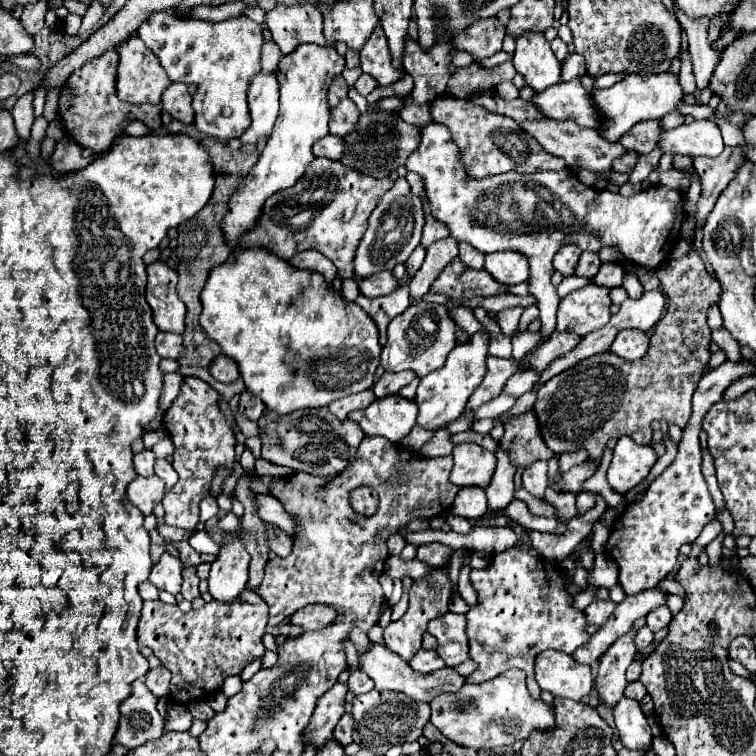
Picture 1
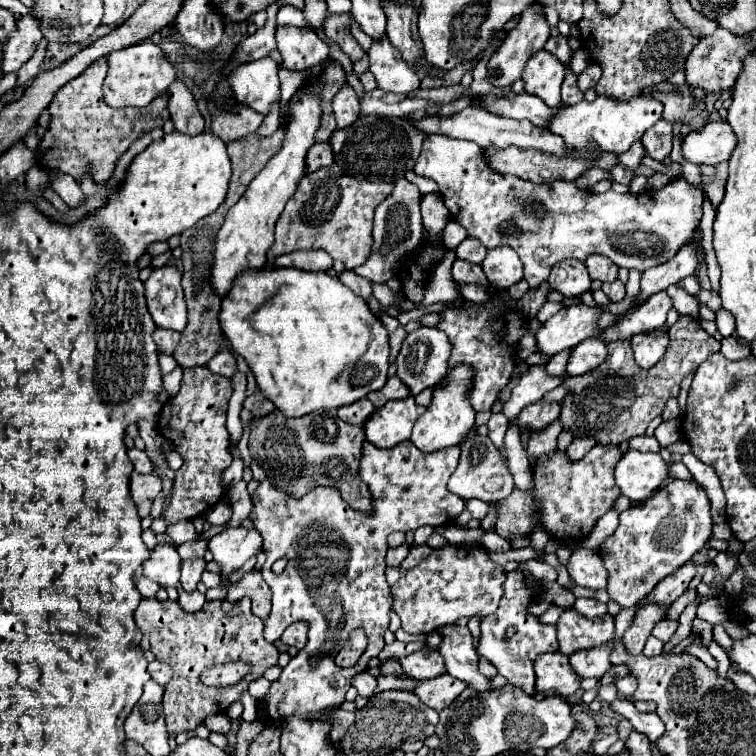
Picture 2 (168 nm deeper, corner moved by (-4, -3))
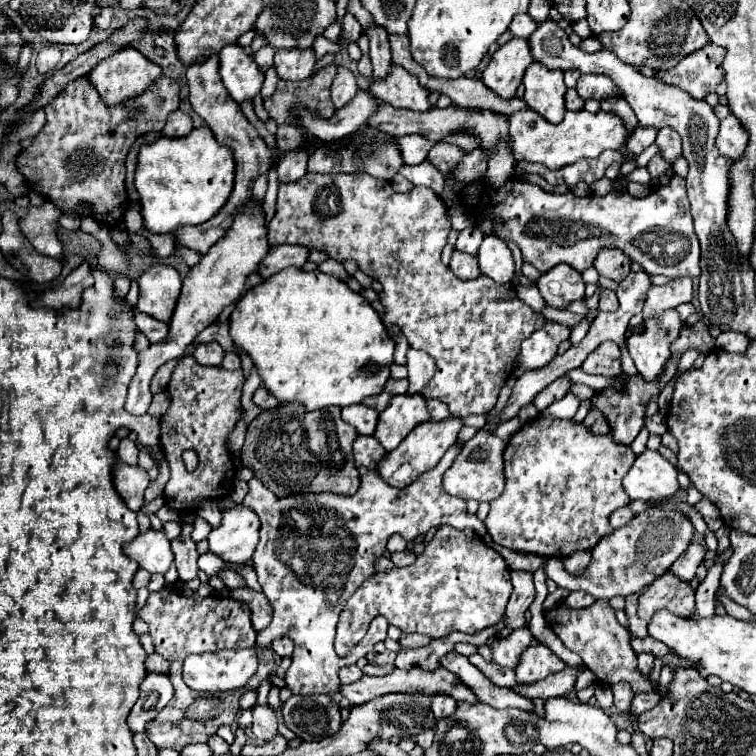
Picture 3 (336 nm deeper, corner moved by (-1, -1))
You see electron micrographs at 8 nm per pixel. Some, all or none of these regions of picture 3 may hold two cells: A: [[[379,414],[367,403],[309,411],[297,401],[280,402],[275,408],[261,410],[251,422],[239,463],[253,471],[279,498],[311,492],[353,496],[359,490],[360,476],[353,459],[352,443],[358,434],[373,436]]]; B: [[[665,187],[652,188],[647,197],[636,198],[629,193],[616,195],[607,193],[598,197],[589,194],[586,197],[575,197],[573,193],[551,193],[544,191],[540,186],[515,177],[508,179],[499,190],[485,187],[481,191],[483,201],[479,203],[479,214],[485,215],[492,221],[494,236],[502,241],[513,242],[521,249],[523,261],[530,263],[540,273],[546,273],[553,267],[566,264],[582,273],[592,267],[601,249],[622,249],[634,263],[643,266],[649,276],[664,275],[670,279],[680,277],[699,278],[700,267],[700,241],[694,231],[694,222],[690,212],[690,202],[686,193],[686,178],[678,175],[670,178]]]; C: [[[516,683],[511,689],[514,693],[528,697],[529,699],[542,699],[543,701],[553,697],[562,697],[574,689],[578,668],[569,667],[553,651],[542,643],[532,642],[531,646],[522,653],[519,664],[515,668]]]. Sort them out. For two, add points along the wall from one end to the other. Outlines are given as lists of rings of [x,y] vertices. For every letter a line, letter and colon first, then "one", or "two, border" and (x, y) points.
A: two, border (342, 408), (341, 417), (355, 429), (357, 434)
B: one
C: two, border (567, 666), (532, 683), (516, 682)

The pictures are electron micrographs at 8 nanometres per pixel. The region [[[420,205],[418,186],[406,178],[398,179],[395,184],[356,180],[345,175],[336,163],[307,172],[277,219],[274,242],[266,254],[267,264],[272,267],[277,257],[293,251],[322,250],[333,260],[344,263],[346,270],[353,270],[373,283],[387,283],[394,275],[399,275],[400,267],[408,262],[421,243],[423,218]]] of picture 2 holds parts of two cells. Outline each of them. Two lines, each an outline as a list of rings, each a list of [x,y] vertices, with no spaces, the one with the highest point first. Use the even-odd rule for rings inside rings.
[[[336,163],[305,173],[304,178],[297,183],[294,195],[288,199],[284,210],[277,219],[274,242],[266,254],[267,264],[272,267],[277,257],[293,253],[293,251],[322,250],[326,251],[333,260],[344,263],[346,270],[354,270],[366,261],[371,251],[375,209],[380,202],[391,195],[394,187],[395,184],[392,183],[353,179],[353,177],[345,175]]]
[[[406,178],[398,179],[395,183],[394,190],[391,191],[391,195],[388,195],[384,201],[380,202],[380,205],[376,207],[373,217],[373,230],[372,230],[372,245],[368,258],[362,265],[356,267],[353,271],[369,279],[373,283],[387,283],[388,279],[399,275],[400,267],[404,266],[408,259],[412,256],[412,252],[417,249],[421,243],[423,237],[423,218],[421,215],[421,194],[418,190],[418,186],[411,183]]]

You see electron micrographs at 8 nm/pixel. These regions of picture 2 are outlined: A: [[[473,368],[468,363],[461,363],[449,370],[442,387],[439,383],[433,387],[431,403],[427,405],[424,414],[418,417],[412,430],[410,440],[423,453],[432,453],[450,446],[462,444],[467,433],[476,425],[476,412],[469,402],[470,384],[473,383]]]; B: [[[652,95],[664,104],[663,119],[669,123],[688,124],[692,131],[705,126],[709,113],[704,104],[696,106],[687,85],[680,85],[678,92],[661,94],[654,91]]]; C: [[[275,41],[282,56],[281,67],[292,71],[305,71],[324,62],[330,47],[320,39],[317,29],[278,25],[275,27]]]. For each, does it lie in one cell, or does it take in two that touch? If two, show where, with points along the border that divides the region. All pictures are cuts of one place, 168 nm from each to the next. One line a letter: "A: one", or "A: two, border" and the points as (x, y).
A: one
B: one
C: one

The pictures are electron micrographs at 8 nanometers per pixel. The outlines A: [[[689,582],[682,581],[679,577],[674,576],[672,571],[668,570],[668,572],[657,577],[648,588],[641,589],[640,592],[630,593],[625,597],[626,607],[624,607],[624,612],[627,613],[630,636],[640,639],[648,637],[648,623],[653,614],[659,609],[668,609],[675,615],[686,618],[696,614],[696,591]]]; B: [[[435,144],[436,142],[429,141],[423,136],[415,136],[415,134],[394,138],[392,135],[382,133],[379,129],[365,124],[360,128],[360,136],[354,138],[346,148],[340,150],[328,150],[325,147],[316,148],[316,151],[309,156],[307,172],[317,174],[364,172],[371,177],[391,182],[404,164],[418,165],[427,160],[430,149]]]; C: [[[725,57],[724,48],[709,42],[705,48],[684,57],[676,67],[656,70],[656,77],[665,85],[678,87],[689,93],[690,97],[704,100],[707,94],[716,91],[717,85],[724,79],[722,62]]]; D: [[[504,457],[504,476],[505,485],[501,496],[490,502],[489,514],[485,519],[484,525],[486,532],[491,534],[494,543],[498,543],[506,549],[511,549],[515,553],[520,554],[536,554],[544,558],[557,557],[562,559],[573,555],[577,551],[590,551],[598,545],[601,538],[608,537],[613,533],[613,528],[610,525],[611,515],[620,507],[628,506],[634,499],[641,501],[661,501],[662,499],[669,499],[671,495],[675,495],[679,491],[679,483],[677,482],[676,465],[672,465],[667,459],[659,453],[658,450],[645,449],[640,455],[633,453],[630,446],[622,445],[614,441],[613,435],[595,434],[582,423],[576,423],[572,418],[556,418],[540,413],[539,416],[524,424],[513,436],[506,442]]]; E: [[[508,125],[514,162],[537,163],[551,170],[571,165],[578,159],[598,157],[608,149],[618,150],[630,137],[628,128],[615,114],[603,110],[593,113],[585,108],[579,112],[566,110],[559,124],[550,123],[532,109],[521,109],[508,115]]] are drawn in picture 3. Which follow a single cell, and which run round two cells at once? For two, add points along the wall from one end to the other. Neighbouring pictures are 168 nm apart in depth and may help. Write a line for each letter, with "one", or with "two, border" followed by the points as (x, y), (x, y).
A: one
B: two, border (394, 138), (393, 141), (399, 149), (404, 163)
C: one
D: two, border (638, 456), (621, 479), (622, 487), (631, 500)
E: one

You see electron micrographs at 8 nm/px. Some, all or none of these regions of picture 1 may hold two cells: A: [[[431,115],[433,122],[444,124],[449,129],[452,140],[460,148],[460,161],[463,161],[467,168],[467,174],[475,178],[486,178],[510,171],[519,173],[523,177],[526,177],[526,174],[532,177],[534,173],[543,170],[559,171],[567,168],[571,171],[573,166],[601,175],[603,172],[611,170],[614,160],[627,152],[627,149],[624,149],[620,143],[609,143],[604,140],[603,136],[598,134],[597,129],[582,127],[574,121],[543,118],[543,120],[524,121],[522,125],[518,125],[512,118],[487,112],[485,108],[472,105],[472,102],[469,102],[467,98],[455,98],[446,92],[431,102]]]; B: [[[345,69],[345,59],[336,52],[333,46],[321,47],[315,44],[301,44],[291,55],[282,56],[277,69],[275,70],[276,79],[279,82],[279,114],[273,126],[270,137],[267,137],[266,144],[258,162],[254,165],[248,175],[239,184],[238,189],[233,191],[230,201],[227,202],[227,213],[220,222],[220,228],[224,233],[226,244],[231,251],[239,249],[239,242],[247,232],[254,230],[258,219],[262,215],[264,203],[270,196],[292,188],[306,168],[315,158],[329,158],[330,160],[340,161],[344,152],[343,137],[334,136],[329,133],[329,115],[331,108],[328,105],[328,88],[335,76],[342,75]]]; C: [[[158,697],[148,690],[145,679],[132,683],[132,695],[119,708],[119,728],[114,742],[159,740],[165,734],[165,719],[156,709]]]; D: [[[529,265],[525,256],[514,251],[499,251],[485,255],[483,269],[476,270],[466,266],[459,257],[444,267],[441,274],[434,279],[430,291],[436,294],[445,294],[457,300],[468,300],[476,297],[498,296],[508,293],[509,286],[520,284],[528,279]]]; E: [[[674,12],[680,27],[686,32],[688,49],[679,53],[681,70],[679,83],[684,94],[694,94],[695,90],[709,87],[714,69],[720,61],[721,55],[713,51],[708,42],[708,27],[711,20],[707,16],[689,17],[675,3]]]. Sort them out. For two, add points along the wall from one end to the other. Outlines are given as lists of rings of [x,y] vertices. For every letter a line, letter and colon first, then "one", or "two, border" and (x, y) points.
A: two, border (521, 125), (520, 128), (528, 133), (545, 151), (560, 157), (566, 167)
B: two, border (328, 133), (320, 137), (311, 146), (311, 152), (315, 156)
C: one
D: two, border (482, 269), (495, 279), (508, 287)
E: two, border (688, 49), (692, 74), (697, 87)

